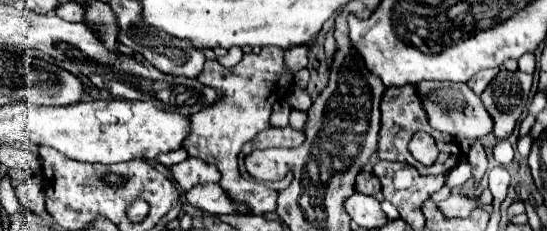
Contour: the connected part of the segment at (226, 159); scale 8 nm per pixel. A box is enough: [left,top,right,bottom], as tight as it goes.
[182,47,294,215]

